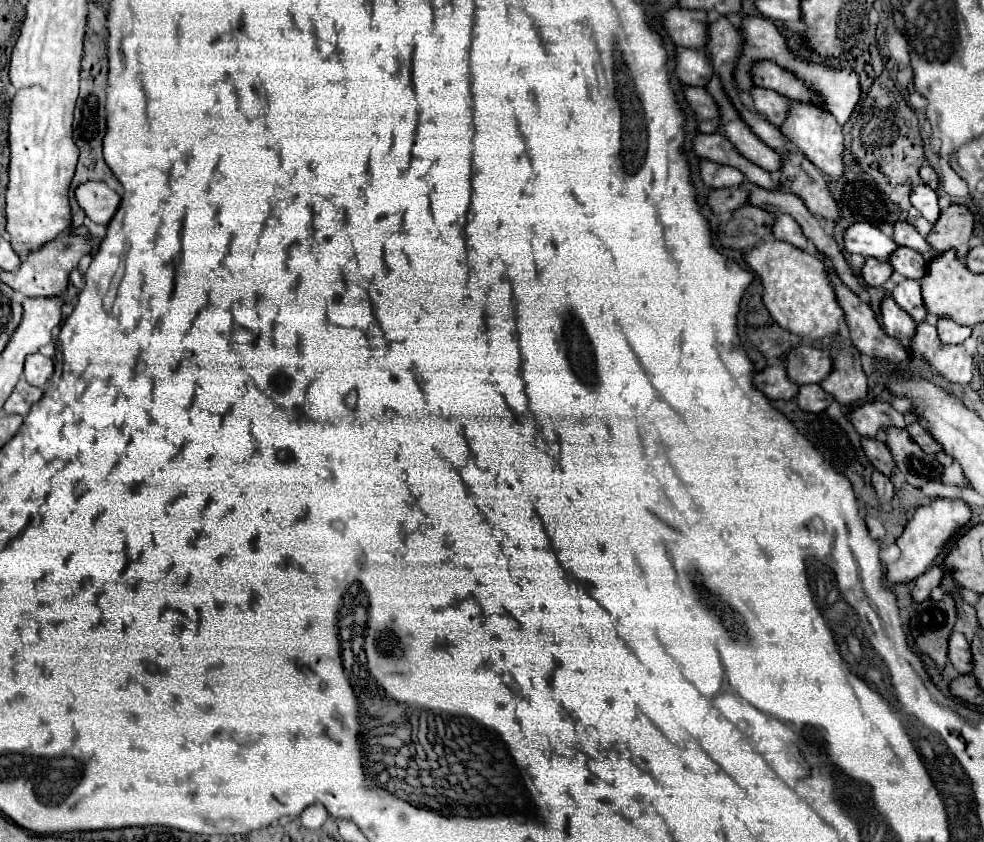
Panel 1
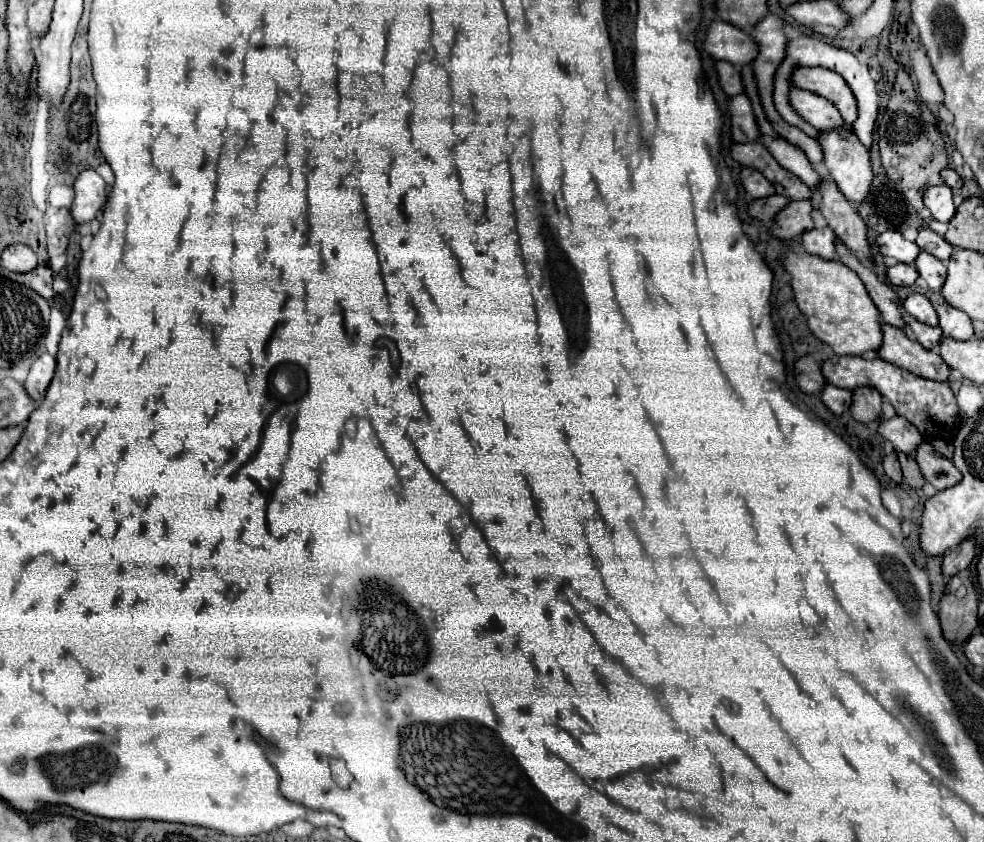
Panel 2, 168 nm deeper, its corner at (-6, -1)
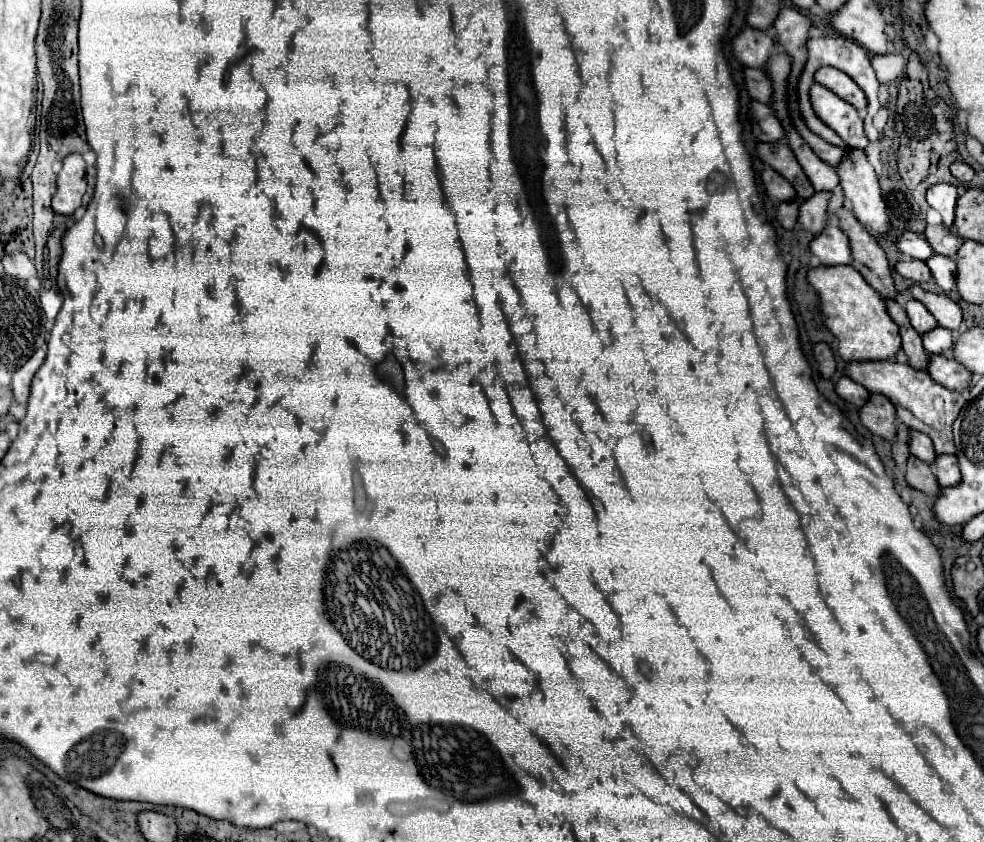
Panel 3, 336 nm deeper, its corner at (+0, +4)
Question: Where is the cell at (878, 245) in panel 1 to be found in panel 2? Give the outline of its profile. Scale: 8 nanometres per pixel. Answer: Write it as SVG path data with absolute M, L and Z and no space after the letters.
M887 229L881 235L877 235L875 245L879 247L879 251L887 257L895 257L901 263L913 263L915 257L919 255L919 247L907 239L903 239L903 235L895 229Z

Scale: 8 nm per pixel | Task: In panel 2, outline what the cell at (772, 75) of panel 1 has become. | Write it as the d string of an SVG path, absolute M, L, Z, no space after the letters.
M797 67L791 71L791 85L831 99L831 103L837 105L837 111L841 113L845 123L853 123L853 119L857 117L855 97L851 97L851 89L843 79L837 77L837 73L829 69Z

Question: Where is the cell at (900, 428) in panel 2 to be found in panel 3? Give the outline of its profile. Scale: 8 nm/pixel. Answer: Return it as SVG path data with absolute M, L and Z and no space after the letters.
M911 430L911 454L919 456L927 464L933 464L937 458L937 452L933 448L931 438L927 434L917 432L917 430Z

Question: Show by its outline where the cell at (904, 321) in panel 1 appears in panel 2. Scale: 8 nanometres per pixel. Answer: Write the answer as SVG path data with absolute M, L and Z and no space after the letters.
M903 311L901 315L903 315L905 325L909 325L909 329L913 331L913 337L915 337L915 339L917 339L923 347L933 349L933 347L939 343L939 337L943 335L939 327L929 327L929 325L923 325L923 323L919 323L915 317L907 315L907 311Z

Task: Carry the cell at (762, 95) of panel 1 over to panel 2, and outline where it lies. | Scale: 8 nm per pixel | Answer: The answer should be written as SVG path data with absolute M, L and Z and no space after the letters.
M793 87L789 91L789 103L795 109L795 113L815 129L839 129L839 127L851 129L851 125L843 123L835 105L825 97Z

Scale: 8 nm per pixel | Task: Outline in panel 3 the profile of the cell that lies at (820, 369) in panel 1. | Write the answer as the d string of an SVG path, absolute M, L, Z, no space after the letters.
M881 360L873 364L847 364L847 376L863 384L869 392L877 392L887 396L895 408L897 416L901 418L903 424L907 424L913 430L919 430L927 434L933 444L937 454L957 454L957 446L953 442L953 432L951 426L955 418L959 416L961 408L965 406L965 400L959 392L947 390L939 382L935 382L927 372L915 370L909 364L893 362L893 360Z

